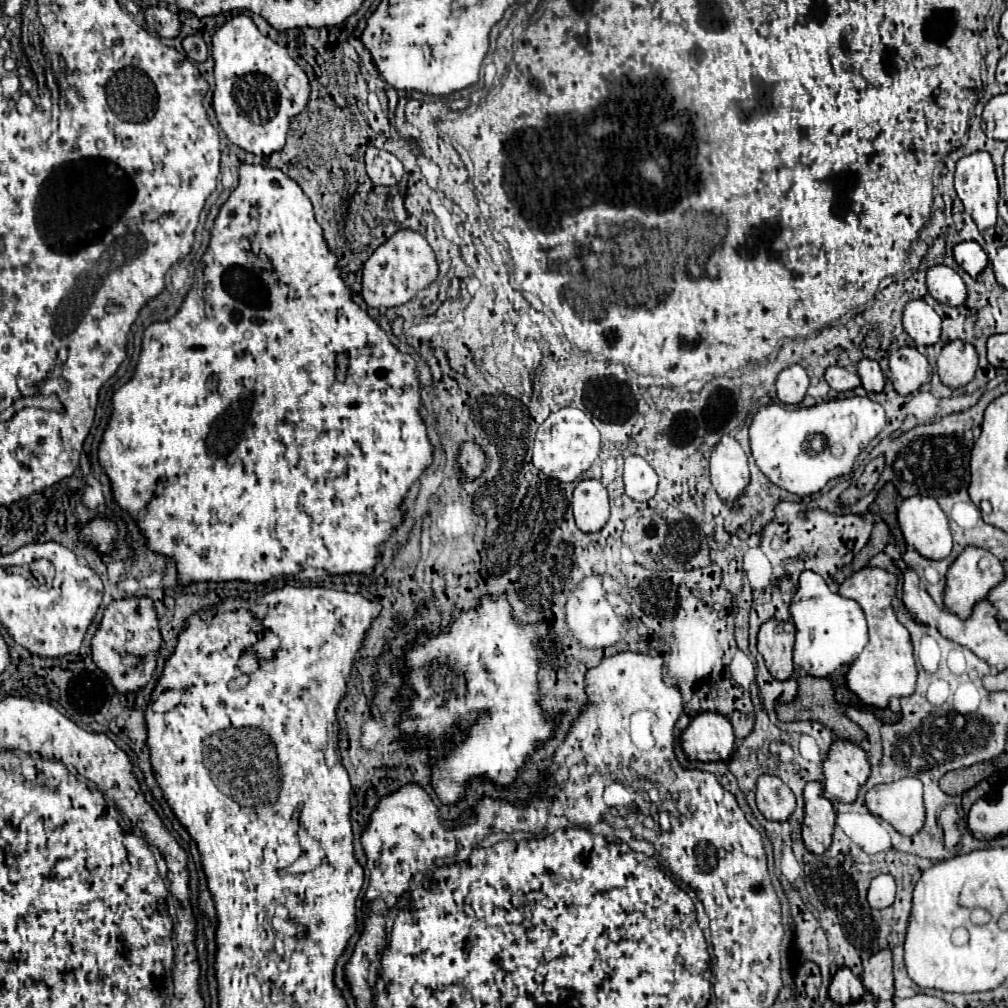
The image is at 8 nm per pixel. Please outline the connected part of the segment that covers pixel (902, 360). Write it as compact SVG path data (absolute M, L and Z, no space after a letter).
M901 347L889 355L891 381L899 395L915 393L923 383L929 381L929 361L915 347Z

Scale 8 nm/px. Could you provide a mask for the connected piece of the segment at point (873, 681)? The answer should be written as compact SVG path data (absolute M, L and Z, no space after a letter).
M863 567L853 573L839 585L839 595L853 599L861 605L867 623L869 623L869 643L861 651L861 655L853 661L847 673L849 689L871 707L885 709L891 697L909 697L915 691L917 683L917 667L913 659L913 645L909 631L899 623L891 599L895 597L897 575L881 569L881 567Z

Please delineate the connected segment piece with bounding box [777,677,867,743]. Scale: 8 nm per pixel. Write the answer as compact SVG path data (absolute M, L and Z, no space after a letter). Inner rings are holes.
M805 677L799 679L799 693L797 699L789 705L777 705L777 717L781 721L801 721L811 719L823 723L827 729L831 729L837 737L861 743L867 735L865 731L853 723L839 707L833 695L833 687L829 679L817 679L809 677L807 683ZM801 709L809 709L811 713L799 713Z

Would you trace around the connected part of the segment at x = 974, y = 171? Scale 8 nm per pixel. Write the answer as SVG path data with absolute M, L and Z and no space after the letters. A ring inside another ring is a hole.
M979 151L957 161L955 191L969 209L979 231L995 225L999 185L989 153Z

